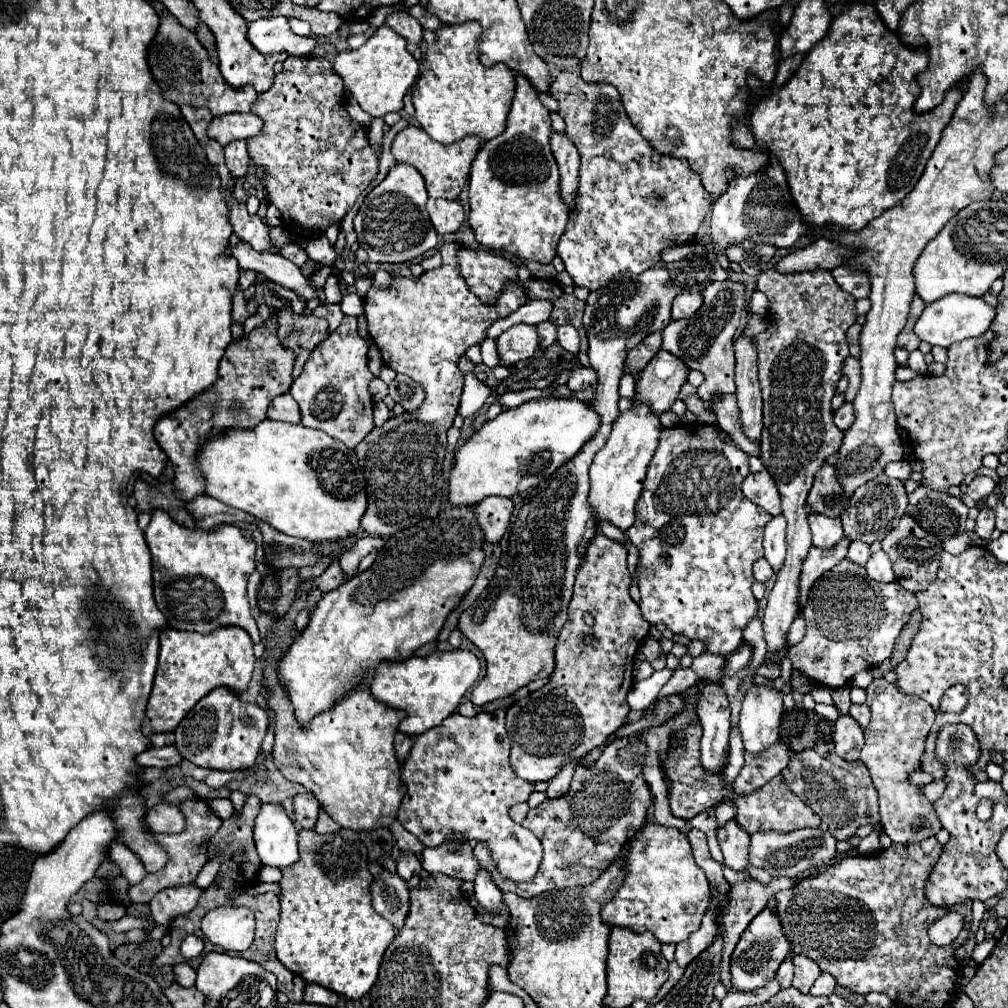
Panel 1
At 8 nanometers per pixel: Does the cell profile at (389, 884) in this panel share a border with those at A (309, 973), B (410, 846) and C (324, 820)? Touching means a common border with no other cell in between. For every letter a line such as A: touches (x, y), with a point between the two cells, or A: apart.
A: touches (376, 910)
B: apart
C: apart

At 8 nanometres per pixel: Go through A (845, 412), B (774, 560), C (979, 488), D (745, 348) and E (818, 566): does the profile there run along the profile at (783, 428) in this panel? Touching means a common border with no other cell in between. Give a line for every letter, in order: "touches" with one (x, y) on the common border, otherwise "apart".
A: touches (836, 424)
B: touches (785, 541)
C: apart
D: touches (759, 387)
E: touches (799, 579)

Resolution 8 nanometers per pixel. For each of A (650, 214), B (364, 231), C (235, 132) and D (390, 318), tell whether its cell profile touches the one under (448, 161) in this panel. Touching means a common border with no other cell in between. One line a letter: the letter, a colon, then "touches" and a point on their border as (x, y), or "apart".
A: apart
B: touches (420, 174)
C: apart
D: apart

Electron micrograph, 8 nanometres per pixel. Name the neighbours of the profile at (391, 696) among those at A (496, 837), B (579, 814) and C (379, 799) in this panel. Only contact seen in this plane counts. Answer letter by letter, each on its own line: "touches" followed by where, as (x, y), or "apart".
A: touches (437, 724)
B: apart
C: touches (387, 705)

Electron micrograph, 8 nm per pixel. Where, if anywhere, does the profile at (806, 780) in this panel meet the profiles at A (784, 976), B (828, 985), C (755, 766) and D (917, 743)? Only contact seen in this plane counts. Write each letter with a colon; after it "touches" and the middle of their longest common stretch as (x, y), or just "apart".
A: apart
B: apart
C: touches (786, 765)
D: touches (874, 787)

